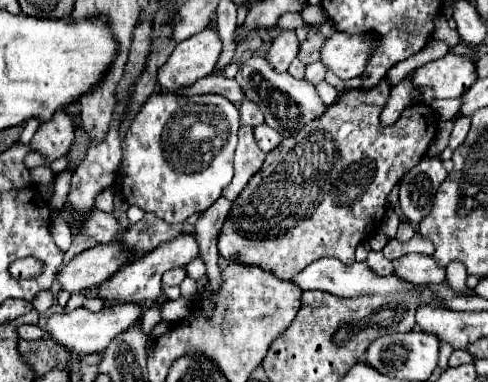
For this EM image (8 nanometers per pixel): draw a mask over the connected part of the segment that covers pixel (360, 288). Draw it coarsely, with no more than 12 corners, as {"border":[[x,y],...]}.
{"border":[[319,259],[291,279],[301,291],[341,297],[409,291],[365,263]]}

